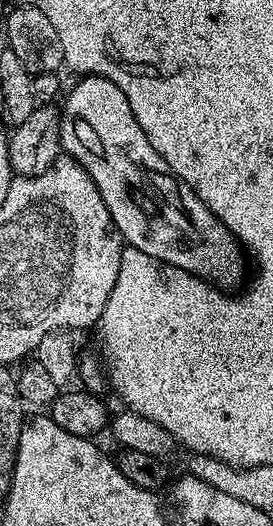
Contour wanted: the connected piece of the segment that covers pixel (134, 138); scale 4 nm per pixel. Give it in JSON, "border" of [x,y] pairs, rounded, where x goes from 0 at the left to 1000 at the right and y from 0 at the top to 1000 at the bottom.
{"border":[[[319,141],[282,152],[293,154],[253,171],[234,190],[234,207],[223,203],[212,213],[220,279],[260,302],[300,314],[315,331],[330,331],[388,399],[403,399],[418,430],[440,439],[443,458],[473,473],[549,483],[557,494],[711,521],[810,551],[875,549],[897,538],[894,487],[901,494],[879,458],[733,382],[711,361],[659,348],[659,340],[615,321],[579,285],[564,285],[535,255],[520,255],[520,240],[505,240],[505,224],[491,224],[491,209],[476,209],[462,179],[447,179],[418,156]]]}

